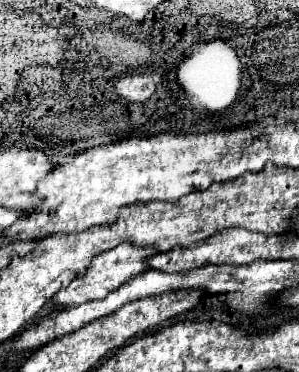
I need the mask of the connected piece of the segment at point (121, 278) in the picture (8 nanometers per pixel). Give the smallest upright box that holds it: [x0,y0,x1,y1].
[54,243,158,307]

